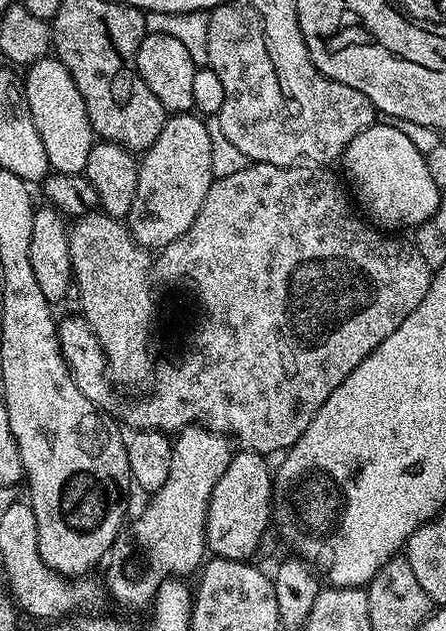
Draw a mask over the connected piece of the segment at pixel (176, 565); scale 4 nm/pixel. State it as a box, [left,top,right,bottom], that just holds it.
[106,425,232,608]

